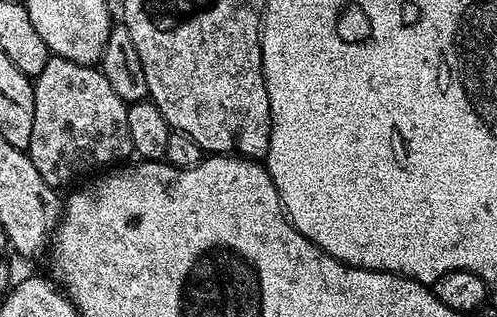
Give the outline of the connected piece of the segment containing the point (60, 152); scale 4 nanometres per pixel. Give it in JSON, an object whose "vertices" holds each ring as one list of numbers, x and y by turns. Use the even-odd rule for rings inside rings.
{"vertices":[[52,55,45,63,45,71,34,78,33,84,33,139,29,156,33,167,41,171,41,179,45,179,45,183,53,187,70,186,75,183,70,181,78,177,86,178,132,156,128,102,121,100,117,91,113,91,102,68]]}

